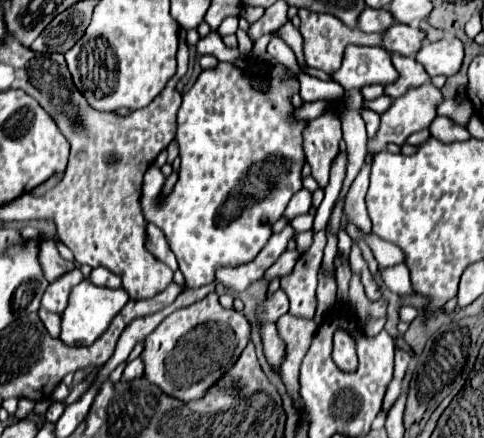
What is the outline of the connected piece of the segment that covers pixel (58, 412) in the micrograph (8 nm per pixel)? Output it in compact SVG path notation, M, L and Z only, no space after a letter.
M52 400L52 402L50 402L50 408L48 408L48 412L46 412L46 422L56 422L56 420L62 416L64 408L66 408L64 402Z

